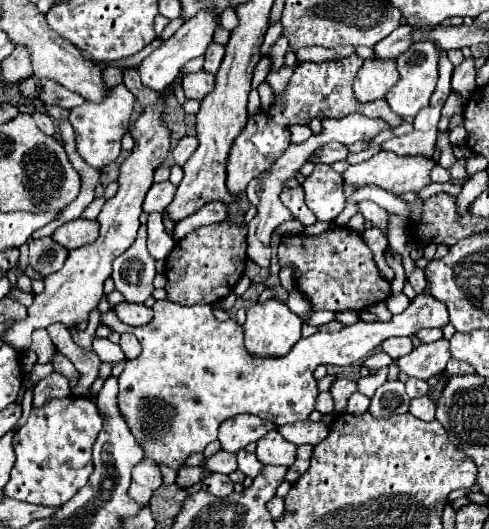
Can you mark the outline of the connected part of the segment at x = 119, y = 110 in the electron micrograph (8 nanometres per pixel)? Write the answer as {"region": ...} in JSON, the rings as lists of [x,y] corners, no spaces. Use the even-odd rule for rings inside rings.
{"region":[[[119,85],[119,87],[111,89],[111,95],[109,95],[109,99],[105,99],[105,103],[97,105],[97,103],[85,101],[83,105],[71,109],[69,121],[75,129],[77,153],[81,155],[81,159],[87,165],[97,169],[99,173],[103,173],[103,169],[119,157],[121,137],[129,131],[129,119],[133,113],[133,105],[135,105],[135,99],[133,99],[133,95],[129,95],[129,89],[125,85]]]}

